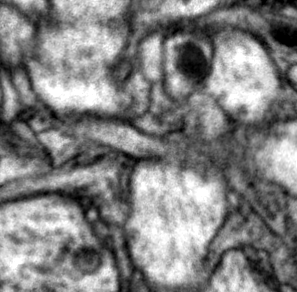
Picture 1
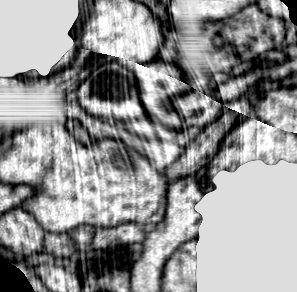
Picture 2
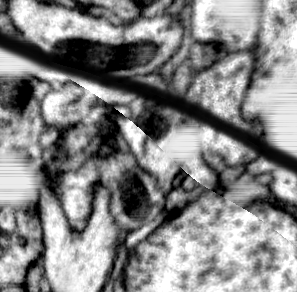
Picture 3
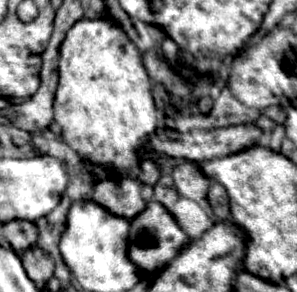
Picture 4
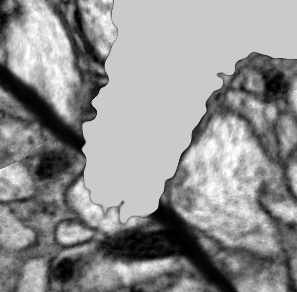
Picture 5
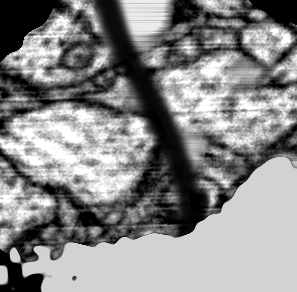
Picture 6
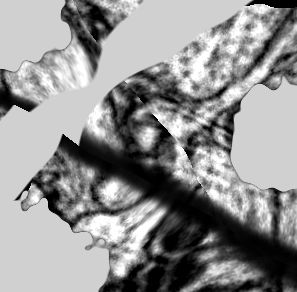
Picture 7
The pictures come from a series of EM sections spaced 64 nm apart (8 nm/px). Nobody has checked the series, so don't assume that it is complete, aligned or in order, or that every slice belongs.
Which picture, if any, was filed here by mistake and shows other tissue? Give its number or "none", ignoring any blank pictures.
none

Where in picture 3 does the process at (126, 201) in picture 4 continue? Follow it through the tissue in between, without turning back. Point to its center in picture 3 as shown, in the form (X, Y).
(63, 107)

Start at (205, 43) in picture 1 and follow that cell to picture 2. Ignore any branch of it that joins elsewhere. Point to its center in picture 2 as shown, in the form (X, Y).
(105, 91)

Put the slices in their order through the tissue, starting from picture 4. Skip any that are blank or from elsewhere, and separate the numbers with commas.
4, 1, 6, 2, 7, 5, 3

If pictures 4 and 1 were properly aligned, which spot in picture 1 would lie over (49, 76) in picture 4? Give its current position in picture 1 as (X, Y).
(212, 255)

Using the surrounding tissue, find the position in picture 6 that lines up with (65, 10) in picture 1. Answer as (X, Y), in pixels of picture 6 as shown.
(278, 94)

